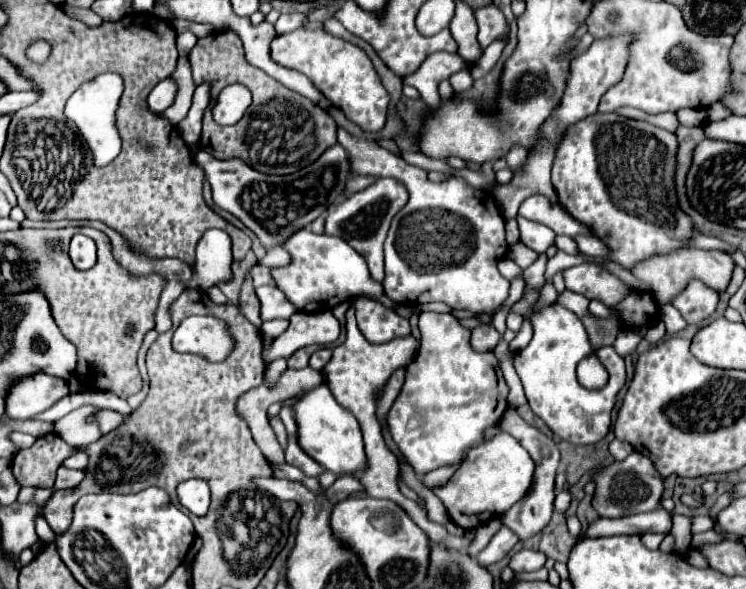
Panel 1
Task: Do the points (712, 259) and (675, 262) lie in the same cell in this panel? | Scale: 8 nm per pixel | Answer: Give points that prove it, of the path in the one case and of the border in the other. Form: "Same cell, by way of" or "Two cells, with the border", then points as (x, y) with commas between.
Same cell, by way of (693, 258)

